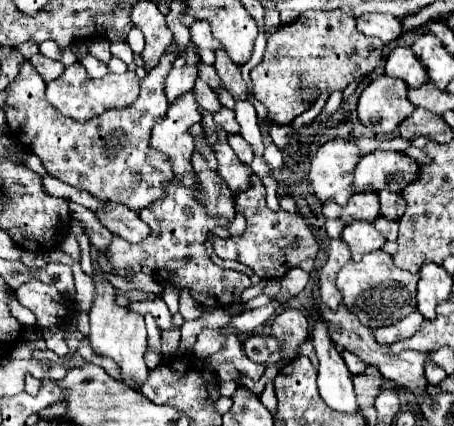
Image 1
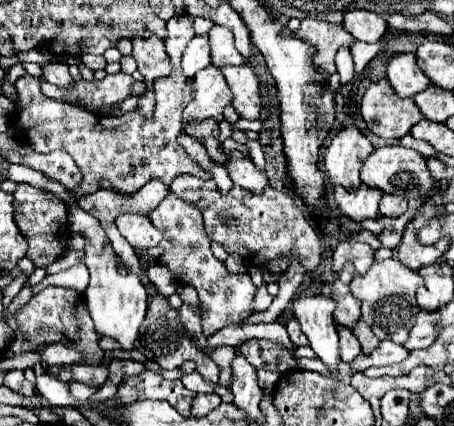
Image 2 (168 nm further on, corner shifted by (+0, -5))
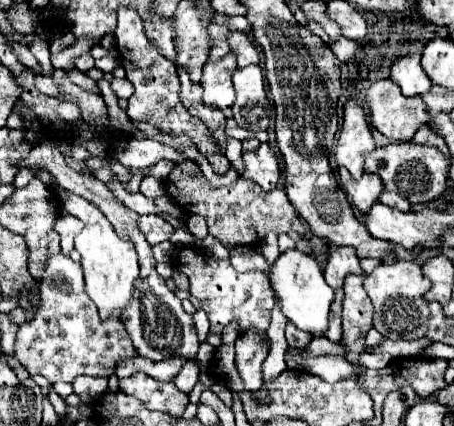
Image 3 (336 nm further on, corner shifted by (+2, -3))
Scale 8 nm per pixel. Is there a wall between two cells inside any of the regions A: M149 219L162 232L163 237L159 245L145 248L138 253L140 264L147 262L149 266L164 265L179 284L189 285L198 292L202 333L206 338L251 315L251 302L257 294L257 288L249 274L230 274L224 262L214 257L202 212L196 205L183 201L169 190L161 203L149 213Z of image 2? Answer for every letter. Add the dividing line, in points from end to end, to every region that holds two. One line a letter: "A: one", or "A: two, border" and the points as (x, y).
A: one

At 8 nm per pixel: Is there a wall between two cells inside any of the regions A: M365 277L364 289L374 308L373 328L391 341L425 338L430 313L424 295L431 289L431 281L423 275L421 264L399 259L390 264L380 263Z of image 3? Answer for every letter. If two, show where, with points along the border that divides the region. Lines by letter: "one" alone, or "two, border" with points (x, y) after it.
A: one

